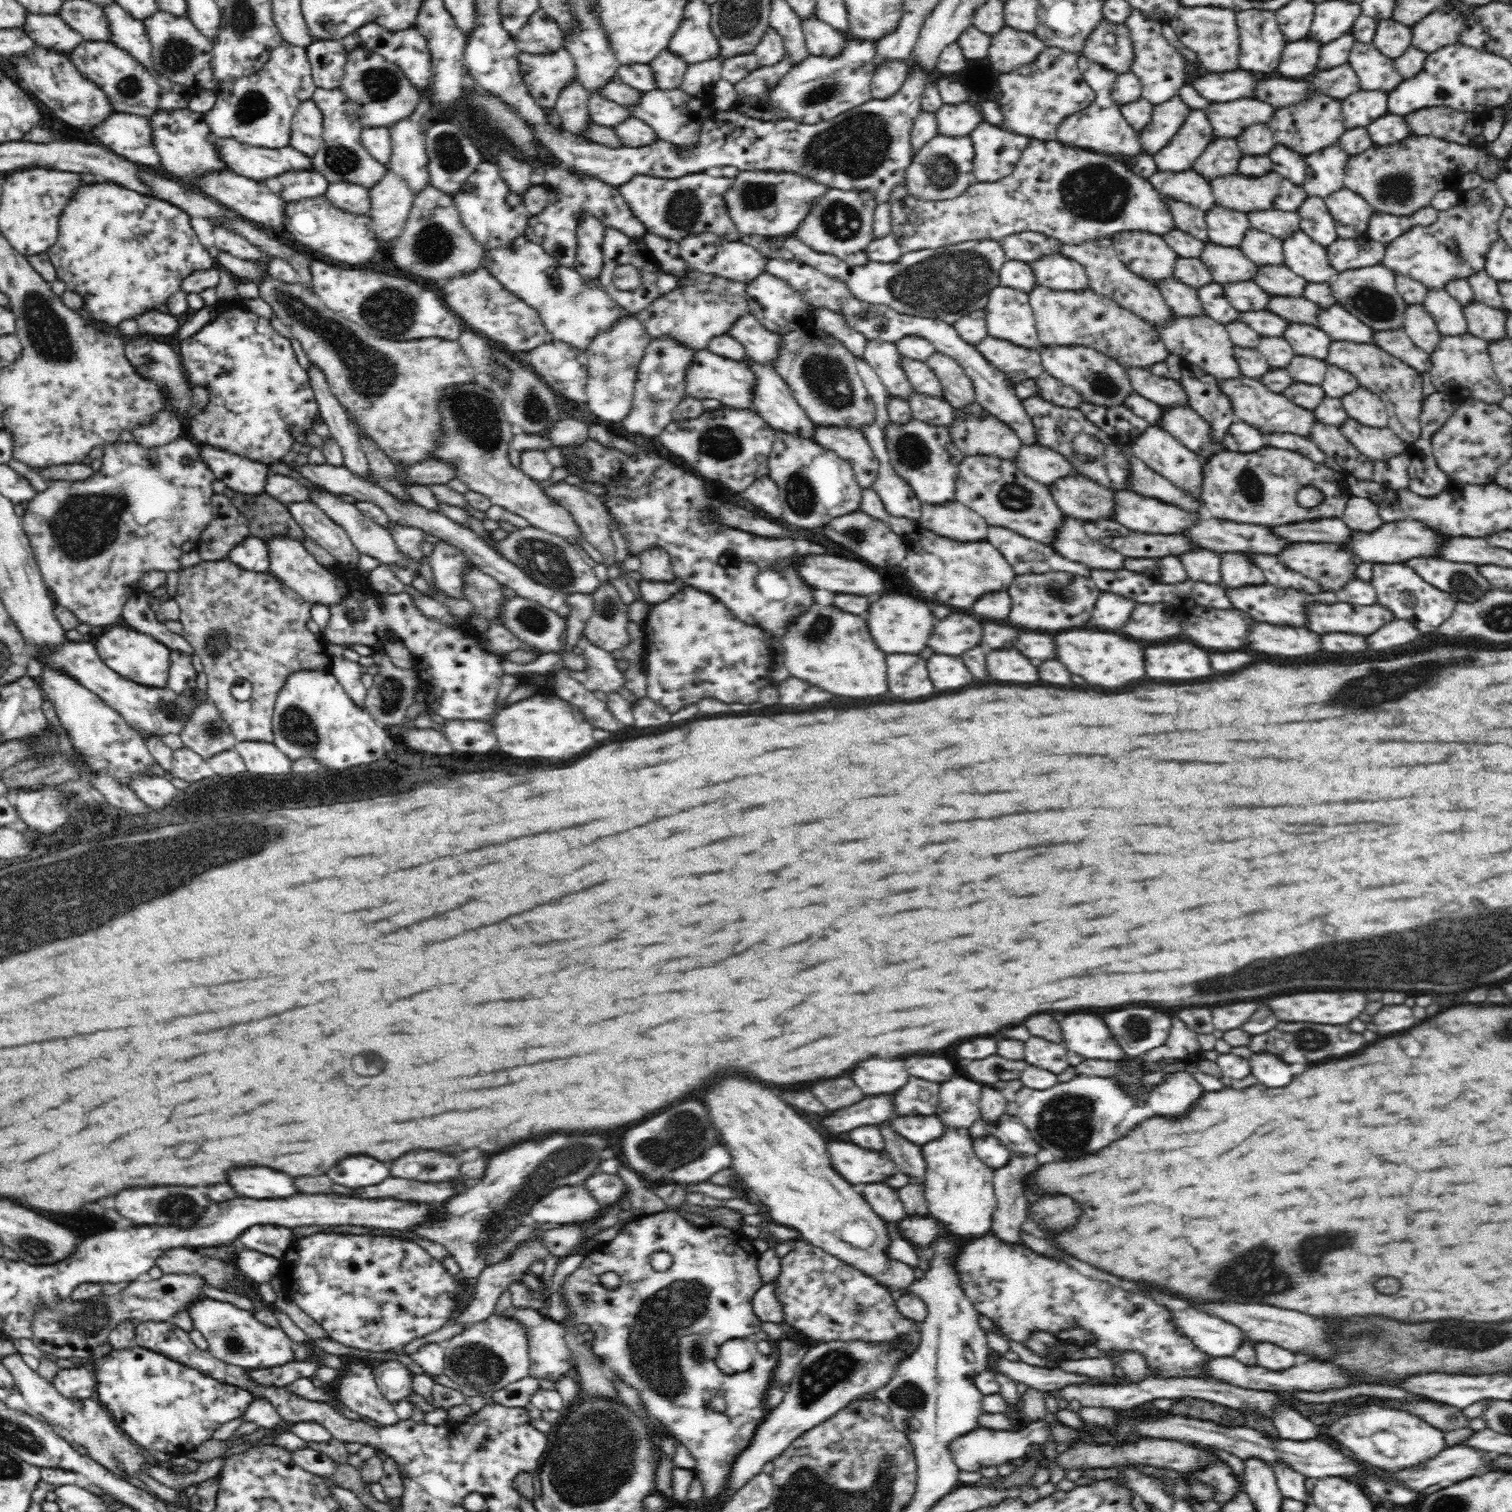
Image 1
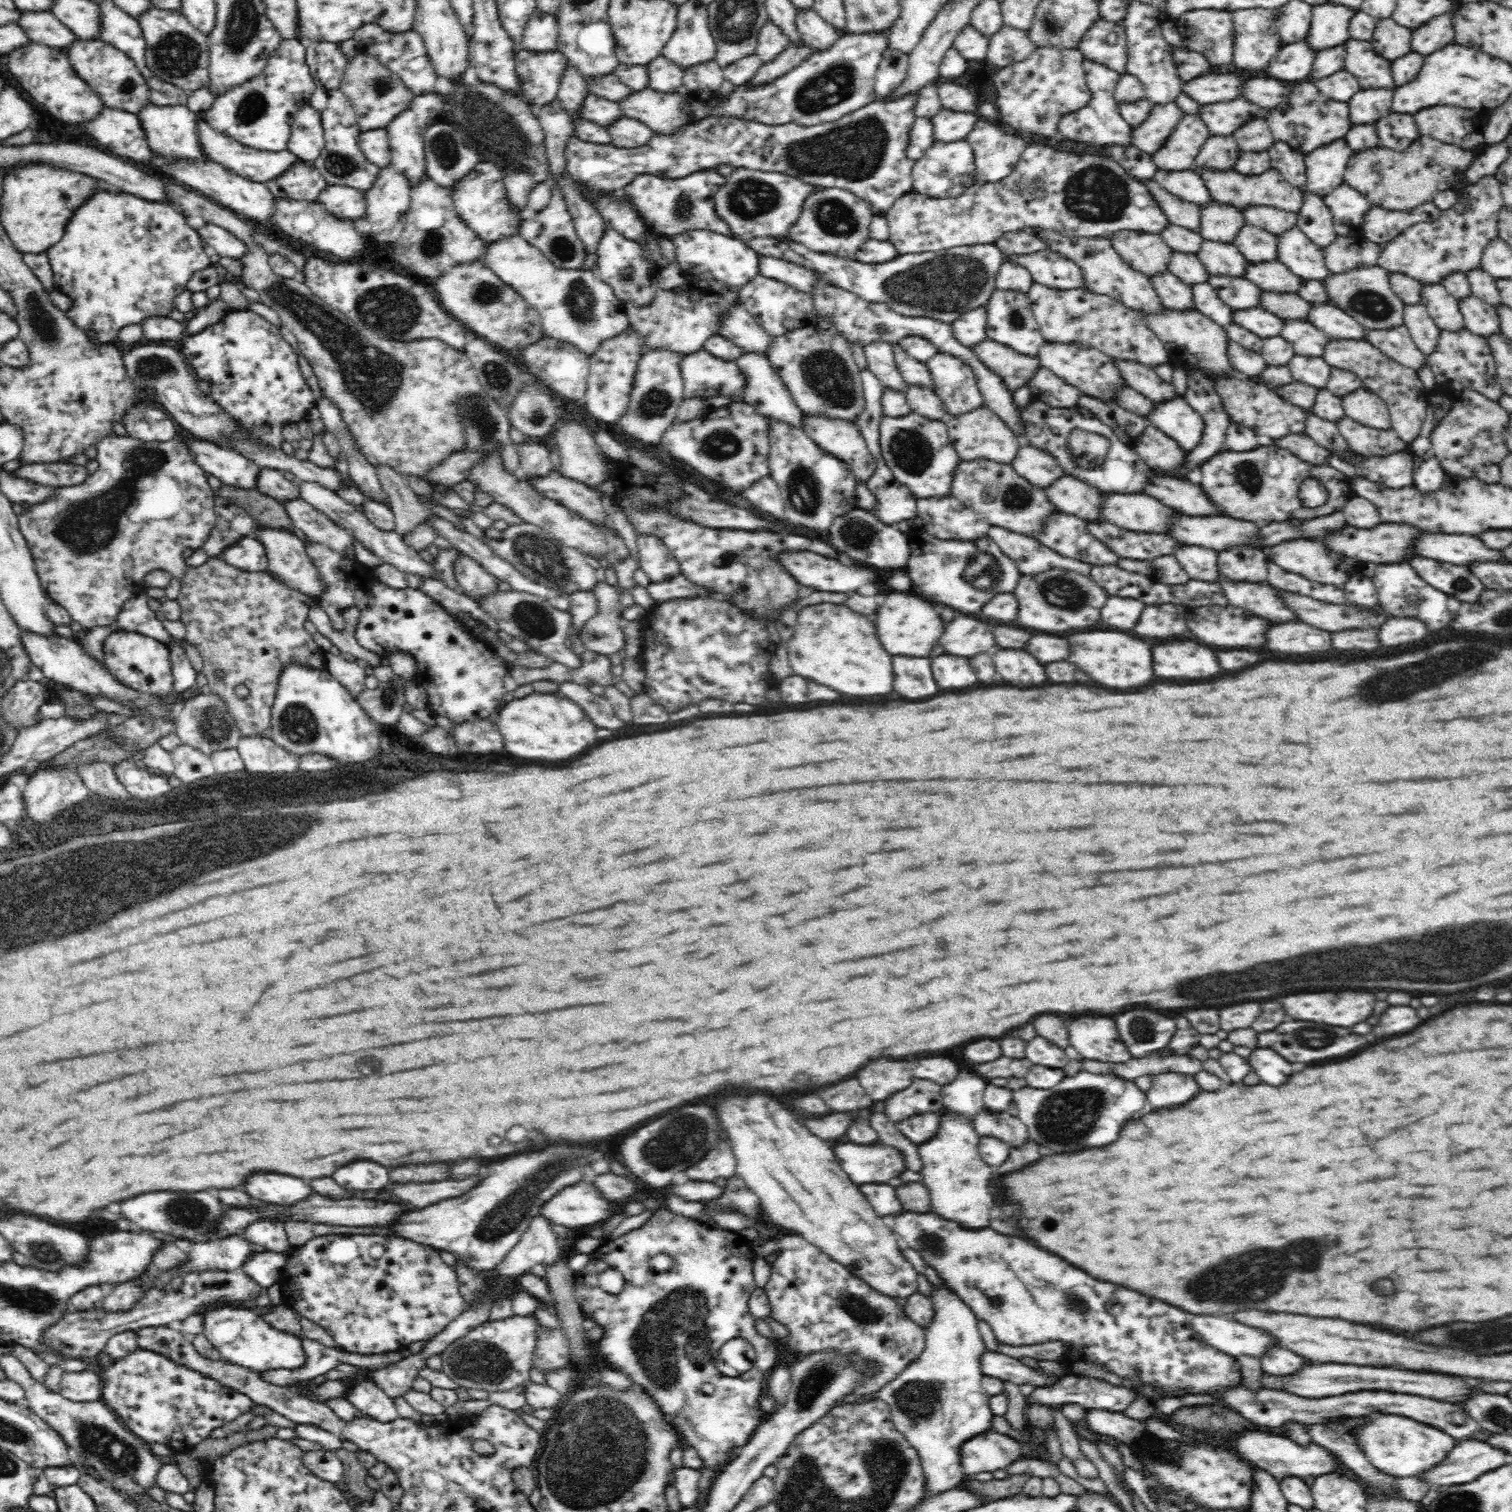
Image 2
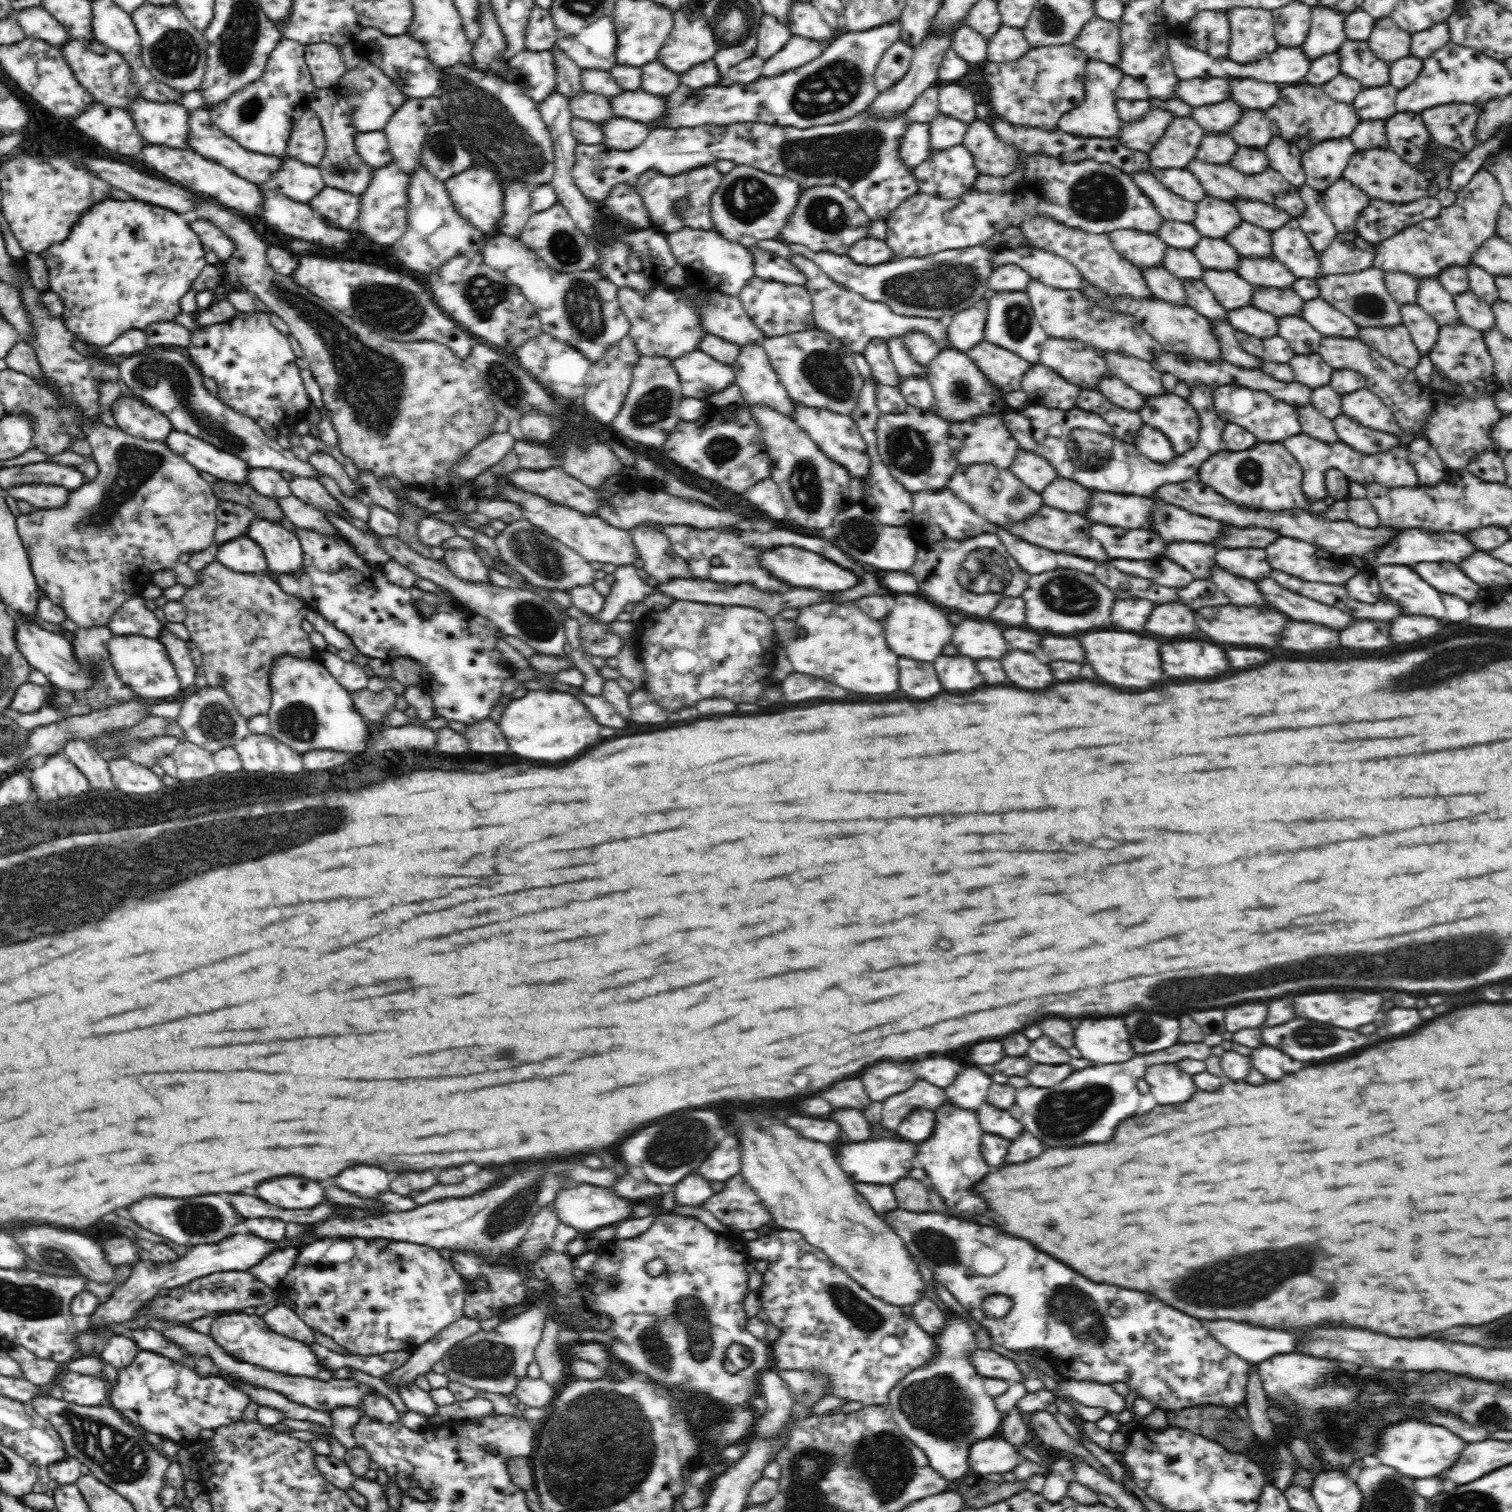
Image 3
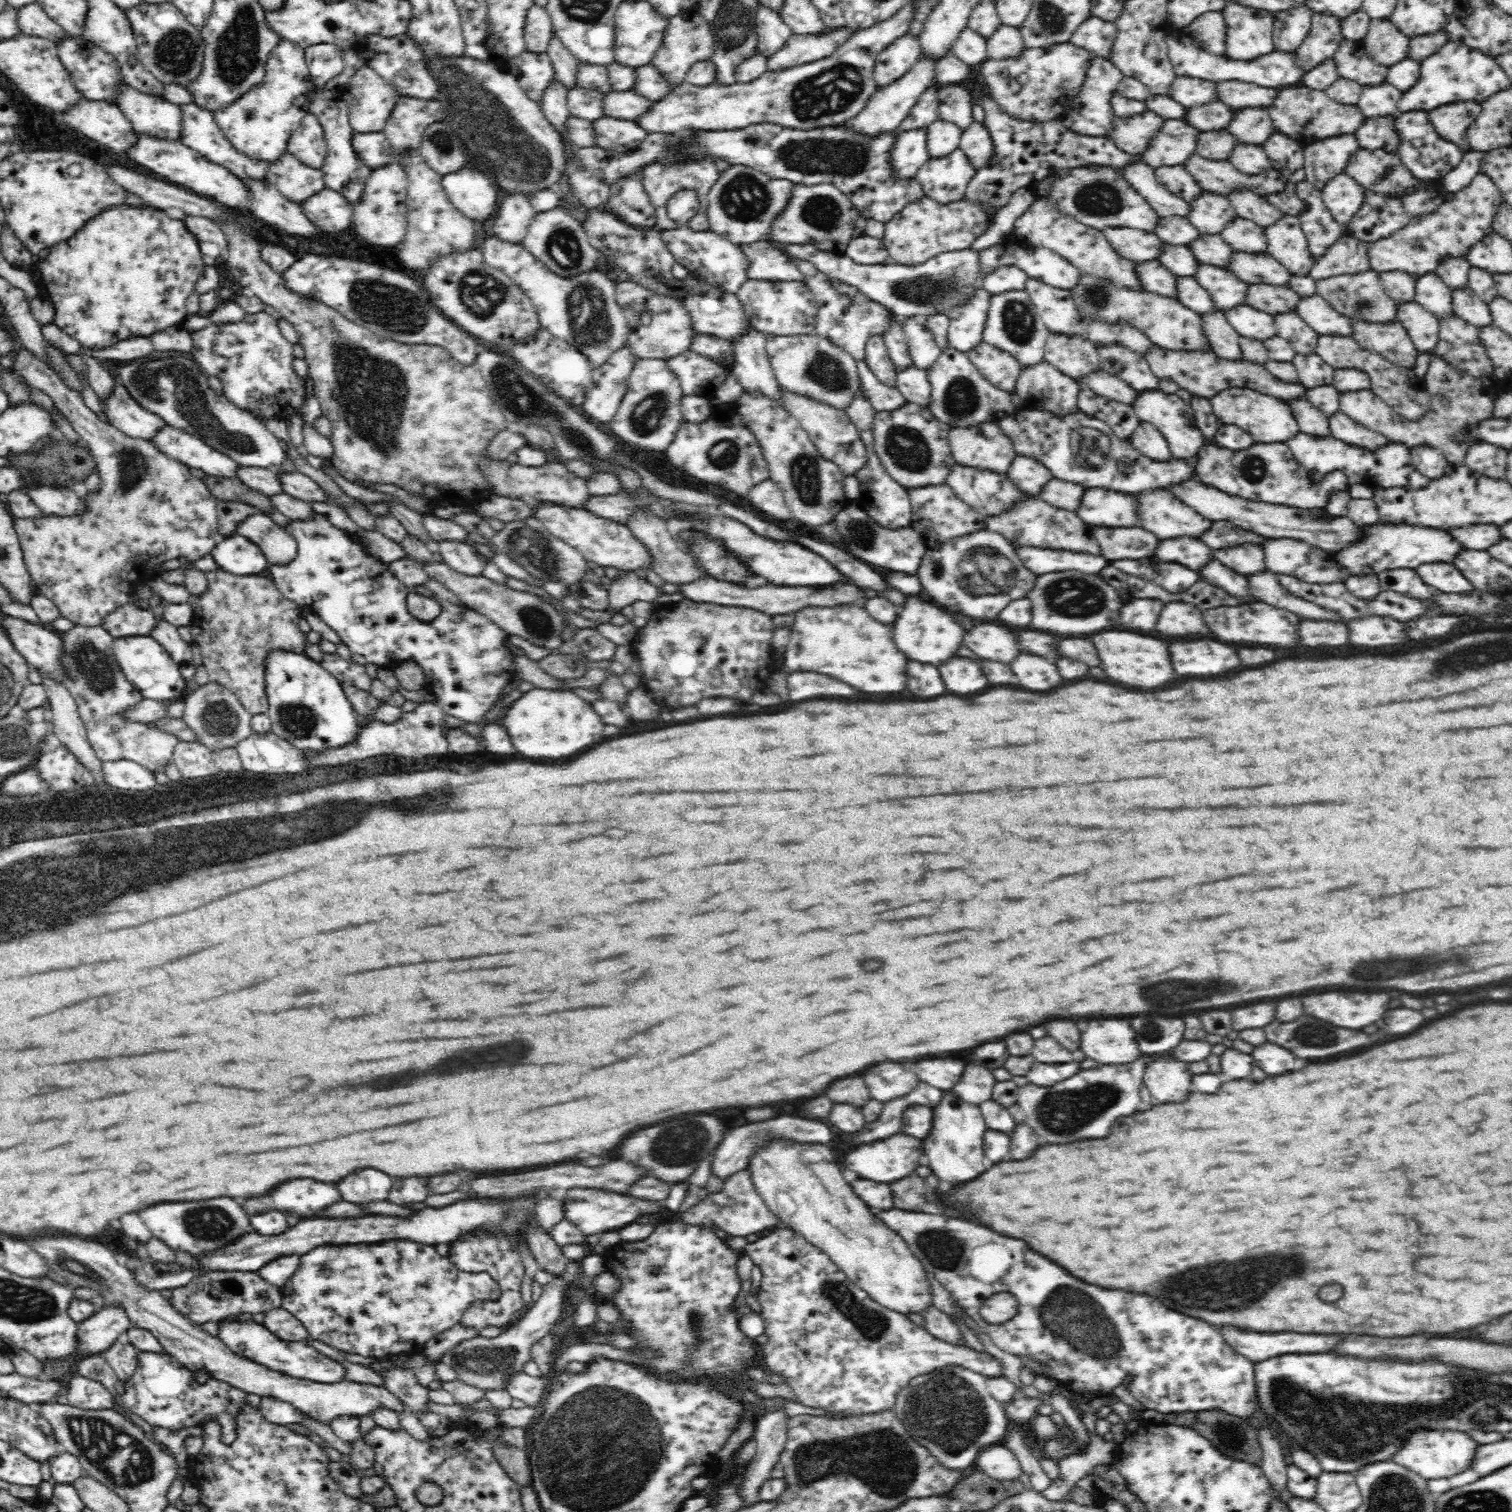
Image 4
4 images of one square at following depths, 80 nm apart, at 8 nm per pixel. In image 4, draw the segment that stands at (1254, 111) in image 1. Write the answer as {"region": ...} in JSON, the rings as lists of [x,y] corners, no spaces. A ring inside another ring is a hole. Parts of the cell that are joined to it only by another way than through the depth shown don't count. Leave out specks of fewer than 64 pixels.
{"region":[[[1212,102],[1212,104],[1188,110],[1186,118],[1188,118],[1188,122],[1192,126],[1200,128],[1202,132],[1208,132],[1208,130],[1218,131],[1228,128],[1228,124],[1232,122],[1234,114],[1236,114],[1236,110],[1226,106],[1224,102]]]}

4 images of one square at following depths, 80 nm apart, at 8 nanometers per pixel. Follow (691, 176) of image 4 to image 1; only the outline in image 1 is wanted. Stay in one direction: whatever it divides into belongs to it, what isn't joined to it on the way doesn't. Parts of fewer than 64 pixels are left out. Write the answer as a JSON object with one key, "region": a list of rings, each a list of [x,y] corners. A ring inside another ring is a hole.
{"region":[[[706,172],[686,174],[674,179],[636,175],[617,187],[633,217],[642,224],[647,234],[678,244],[688,236],[705,233],[728,242],[741,239],[742,235],[732,221],[725,202],[725,194],[731,189],[733,183],[730,179],[710,176]]]}

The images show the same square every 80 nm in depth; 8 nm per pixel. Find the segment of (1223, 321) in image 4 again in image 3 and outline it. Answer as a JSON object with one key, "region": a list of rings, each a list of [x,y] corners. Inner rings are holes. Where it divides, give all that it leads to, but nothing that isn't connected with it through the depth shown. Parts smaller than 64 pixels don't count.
{"region":[[[1212,320],[1214,330],[1217,331],[1218,339],[1220,339],[1223,358],[1226,362],[1229,362],[1232,366],[1238,368],[1256,370],[1261,368],[1262,358],[1258,356],[1252,356],[1248,352],[1244,352],[1240,343],[1237,341],[1235,334],[1233,333],[1233,327],[1227,322],[1220,322]]]}

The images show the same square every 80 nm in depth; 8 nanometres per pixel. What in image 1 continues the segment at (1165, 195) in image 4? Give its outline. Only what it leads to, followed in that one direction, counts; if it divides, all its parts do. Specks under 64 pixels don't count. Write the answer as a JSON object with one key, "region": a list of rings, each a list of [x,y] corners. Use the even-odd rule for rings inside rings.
{"region":[[[1164,198],[1169,205],[1170,213],[1173,214],[1177,229],[1198,239],[1198,241],[1202,241],[1205,245],[1211,243],[1204,212],[1194,209],[1192,206]]]}

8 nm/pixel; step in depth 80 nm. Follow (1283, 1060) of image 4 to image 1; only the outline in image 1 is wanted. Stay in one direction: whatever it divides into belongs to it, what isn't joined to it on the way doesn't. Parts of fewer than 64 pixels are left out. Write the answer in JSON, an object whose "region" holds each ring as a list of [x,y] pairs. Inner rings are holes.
{"region":[[[1260,1054],[1250,1058],[1252,1076],[1270,1088],[1280,1088],[1290,1084],[1290,1080],[1296,1076],[1294,1066],[1286,1066],[1280,1058],[1274,1058],[1272,1054]]]}

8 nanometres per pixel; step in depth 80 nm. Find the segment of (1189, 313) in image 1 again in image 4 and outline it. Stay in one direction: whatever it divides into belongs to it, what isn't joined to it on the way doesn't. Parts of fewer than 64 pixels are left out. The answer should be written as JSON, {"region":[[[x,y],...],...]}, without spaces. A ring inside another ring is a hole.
{"region":[[[1159,260],[1136,263],[1136,273],[1144,291],[1156,294],[1158,297],[1178,300],[1177,276],[1162,266]]]}

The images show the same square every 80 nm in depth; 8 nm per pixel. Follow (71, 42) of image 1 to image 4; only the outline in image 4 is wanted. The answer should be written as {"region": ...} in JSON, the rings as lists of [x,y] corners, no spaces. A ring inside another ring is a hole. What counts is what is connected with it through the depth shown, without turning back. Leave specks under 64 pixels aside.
{"region":[[[38,3],[17,10],[17,23],[22,33],[60,42],[67,38],[66,31],[46,13]]]}

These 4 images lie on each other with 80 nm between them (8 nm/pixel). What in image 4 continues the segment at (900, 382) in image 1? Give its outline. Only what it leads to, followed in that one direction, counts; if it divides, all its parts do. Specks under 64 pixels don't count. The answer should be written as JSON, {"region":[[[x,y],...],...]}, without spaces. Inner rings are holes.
{"region":[[[883,335],[872,336],[865,346],[865,361],[877,379],[884,385],[894,387],[898,370],[889,357]]]}

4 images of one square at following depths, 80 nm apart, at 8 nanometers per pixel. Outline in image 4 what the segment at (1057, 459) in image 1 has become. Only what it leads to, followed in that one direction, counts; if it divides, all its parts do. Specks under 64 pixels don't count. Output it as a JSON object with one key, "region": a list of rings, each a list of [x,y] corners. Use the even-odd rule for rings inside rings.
{"region":[[[1016,455],[1006,471],[1008,477],[1022,489],[1034,496],[1054,478],[1052,471],[1030,455]]]}

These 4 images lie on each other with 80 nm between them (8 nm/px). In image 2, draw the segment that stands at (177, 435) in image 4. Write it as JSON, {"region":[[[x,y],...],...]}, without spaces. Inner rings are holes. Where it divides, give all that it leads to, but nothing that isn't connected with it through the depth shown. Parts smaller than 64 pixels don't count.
{"region":[[[181,433],[178,437],[189,444],[201,468],[219,478],[222,484],[244,490],[258,488],[258,476],[262,468],[242,453],[211,441],[196,439],[187,433]]]}

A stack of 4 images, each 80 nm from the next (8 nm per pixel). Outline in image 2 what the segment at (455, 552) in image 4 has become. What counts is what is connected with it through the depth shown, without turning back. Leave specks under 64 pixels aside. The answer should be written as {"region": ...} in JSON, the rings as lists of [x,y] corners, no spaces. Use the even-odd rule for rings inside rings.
{"region":[[[460,554],[454,566],[459,591],[476,603],[490,598],[498,592],[498,579],[486,572],[477,562]]]}

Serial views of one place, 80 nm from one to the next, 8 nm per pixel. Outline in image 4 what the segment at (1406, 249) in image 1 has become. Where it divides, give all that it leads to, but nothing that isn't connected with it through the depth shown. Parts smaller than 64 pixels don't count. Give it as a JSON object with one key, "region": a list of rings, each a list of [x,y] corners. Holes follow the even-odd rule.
{"region":[[[1476,174],[1466,188],[1456,193],[1451,202],[1444,202],[1436,212],[1424,214],[1421,220],[1405,225],[1390,237],[1368,244],[1370,268],[1379,273],[1404,271],[1416,277],[1432,274],[1446,258],[1465,257],[1474,244],[1495,234],[1494,218],[1503,205],[1502,194],[1493,179],[1488,174]]]}

